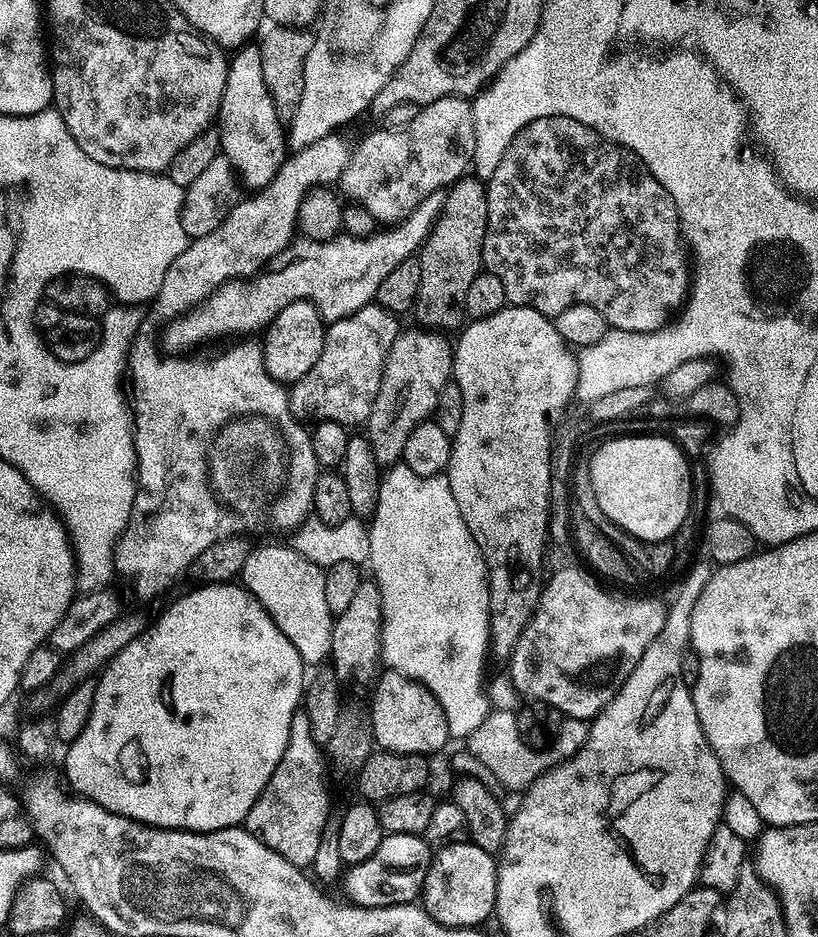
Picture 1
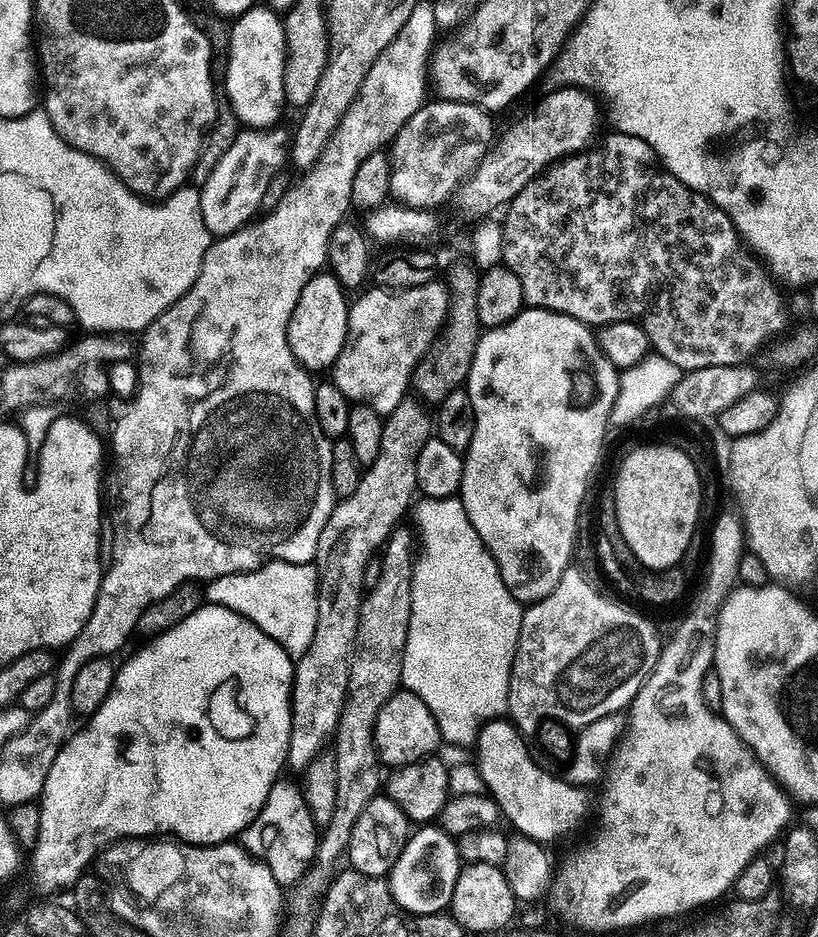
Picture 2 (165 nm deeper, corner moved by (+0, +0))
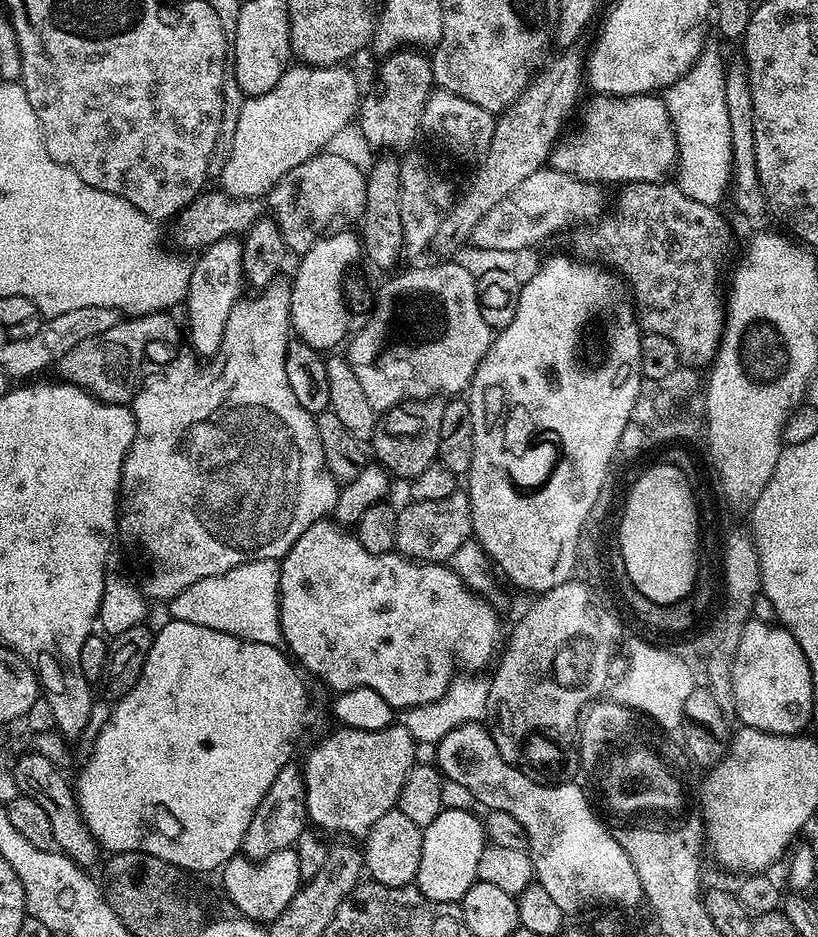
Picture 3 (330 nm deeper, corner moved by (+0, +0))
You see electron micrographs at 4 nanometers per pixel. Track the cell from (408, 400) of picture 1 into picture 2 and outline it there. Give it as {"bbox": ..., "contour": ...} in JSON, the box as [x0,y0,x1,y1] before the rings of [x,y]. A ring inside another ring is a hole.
{"bbox":[286,399,434,774],"contour":[[[404,399],[392,413],[383,417],[382,446],[378,450],[378,458],[363,469],[357,489],[333,504],[330,518],[326,526],[322,526],[322,534],[318,538],[314,561],[318,622],[306,654],[295,661],[292,673],[292,729],[286,764],[298,774],[315,762],[336,735],[348,693],[348,665],[356,643],[360,602],[366,595],[364,575],[367,564],[383,549],[389,534],[403,521],[400,519],[404,511],[407,508],[409,511],[418,492],[418,450],[422,450],[429,440],[434,424],[429,413],[427,416],[423,412],[425,409],[416,404]]]}

